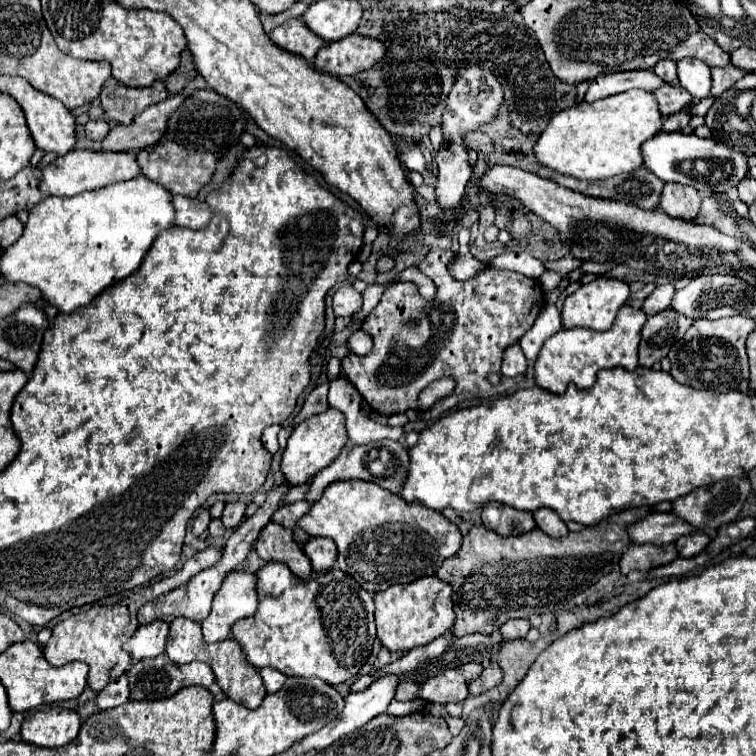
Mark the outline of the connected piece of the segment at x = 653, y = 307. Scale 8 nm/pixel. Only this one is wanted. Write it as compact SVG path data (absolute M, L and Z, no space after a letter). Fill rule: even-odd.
M671 283L667 285L659 285L645 301L643 301L643 311L647 315L655 315L655 313L661 313L665 309L669 309L669 301L673 299L673 293L675 293L675 287Z

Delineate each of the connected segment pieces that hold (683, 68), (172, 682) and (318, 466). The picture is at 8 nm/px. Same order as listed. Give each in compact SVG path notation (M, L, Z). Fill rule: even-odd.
M693 57L677 61L677 79L683 89L687 89L695 99L709 97L711 87L711 69Z
M163 653L159 657L133 663L129 669L129 683L131 683L131 699L157 701L157 699L167 699L175 695L179 689L187 685L199 685L199 687L209 689L215 683L215 675L213 675L213 669L205 665L203 661L191 661L185 665L177 665Z
M329 407L325 413L313 415L313 419L305 419L301 425L295 427L283 451L281 471L285 475L285 481L289 481L289 485L293 487L305 483L311 475L325 469L341 453L345 443L347 443L347 429L345 429L345 417L341 411Z

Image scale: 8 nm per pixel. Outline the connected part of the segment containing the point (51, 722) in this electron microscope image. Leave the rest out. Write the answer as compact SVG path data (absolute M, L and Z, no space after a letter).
M43 707L21 725L21 737L39 747L61 747L71 743L81 727L81 717L75 709Z

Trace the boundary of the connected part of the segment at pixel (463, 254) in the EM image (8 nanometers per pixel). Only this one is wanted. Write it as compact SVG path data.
M461 227L461 231L459 231L459 251L457 251L455 259L453 259L453 269L455 271L451 271L451 275L455 279L465 281L465 279L473 277L477 271L482 271L486 268L487 265L484 262L471 255L471 251L469 251L469 229Z

